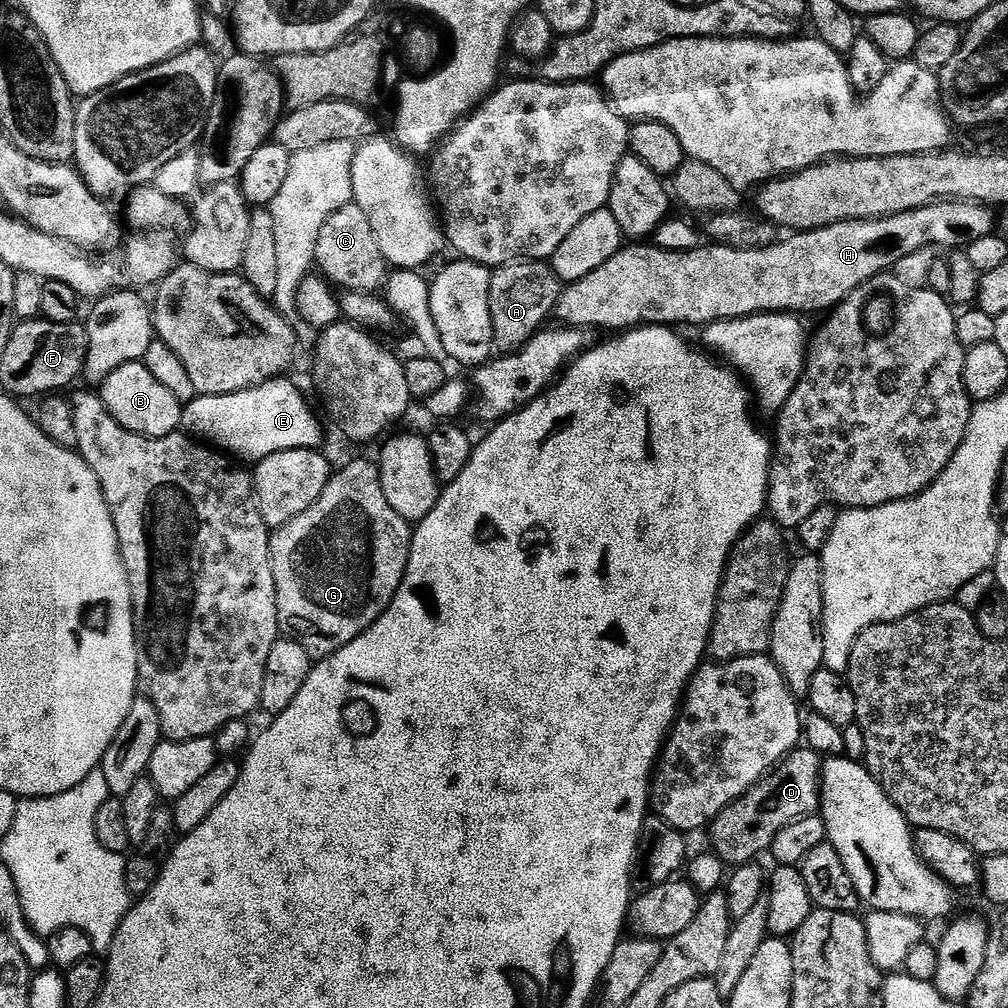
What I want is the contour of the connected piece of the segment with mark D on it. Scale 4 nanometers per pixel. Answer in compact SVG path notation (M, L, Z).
M807 746L797 747L788 753L767 776L742 798L738 798L722 814L712 820L706 835L712 839L711 851L715 852L725 865L739 866L753 863L771 849L778 830L798 822L798 818L814 816L820 810L820 769L822 757Z

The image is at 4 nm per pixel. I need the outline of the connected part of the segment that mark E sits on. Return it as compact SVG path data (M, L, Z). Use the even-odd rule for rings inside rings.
M288 378L267 380L257 388L225 396L197 395L195 400L183 405L182 428L187 435L201 442L251 462L259 462L270 454L286 450L321 447L320 424L308 409L303 394Z

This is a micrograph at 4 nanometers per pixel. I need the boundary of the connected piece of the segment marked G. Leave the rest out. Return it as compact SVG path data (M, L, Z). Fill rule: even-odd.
M352 460L344 469L333 471L326 490L298 518L271 533L270 562L278 602L281 637L298 642L314 658L333 656L358 638L390 606L404 580L410 558L413 529L386 502L380 485L380 469L368 460Z

